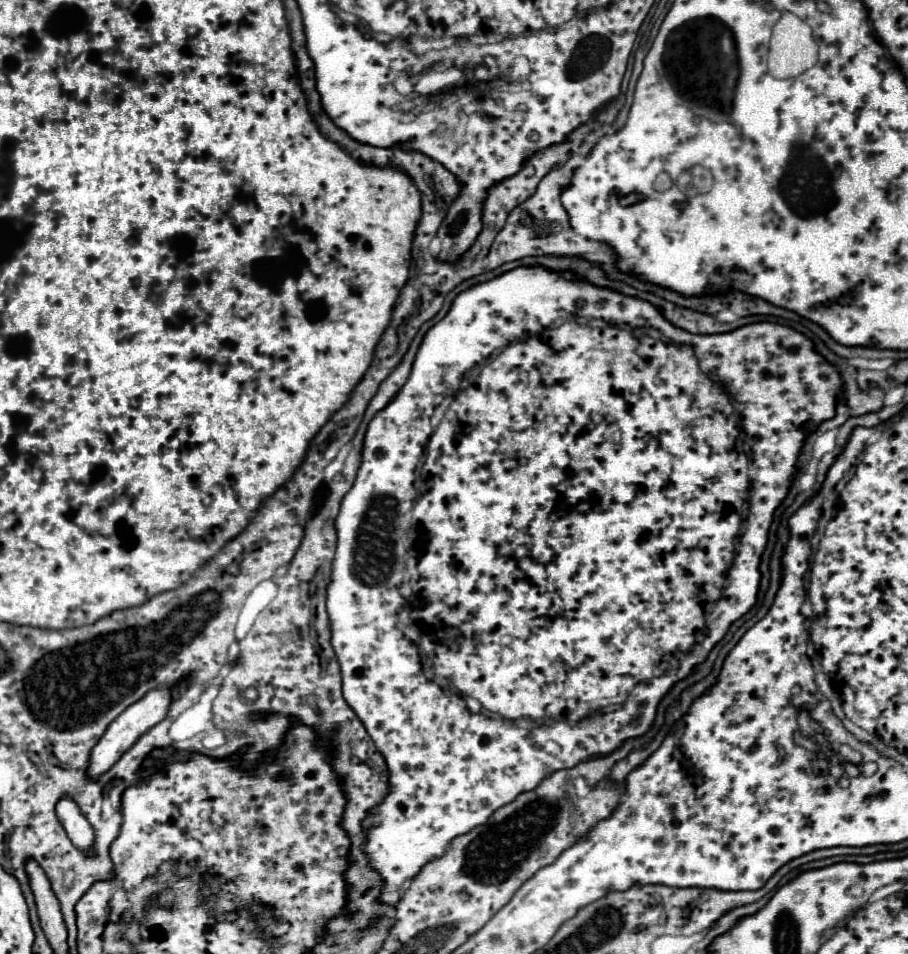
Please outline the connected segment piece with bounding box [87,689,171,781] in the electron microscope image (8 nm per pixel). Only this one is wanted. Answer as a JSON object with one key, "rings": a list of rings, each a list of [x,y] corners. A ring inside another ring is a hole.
{"rings":[[[153,689],[149,691],[141,701],[133,703],[131,707],[127,707],[103,733],[103,737],[97,741],[97,745],[93,747],[91,755],[89,755],[89,765],[87,765],[87,777],[97,781],[103,773],[107,773],[117,761],[119,757],[139,739],[139,735],[143,735],[147,729],[151,729],[153,725],[157,725],[159,721],[165,719],[167,715],[167,707],[171,703],[171,691],[169,689]]]}

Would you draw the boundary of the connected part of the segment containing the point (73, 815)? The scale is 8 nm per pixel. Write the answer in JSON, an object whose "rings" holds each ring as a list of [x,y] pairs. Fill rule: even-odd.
{"rings":[[[61,799],[57,803],[57,817],[59,817],[63,829],[67,831],[71,843],[79,851],[91,853],[93,841],[95,841],[95,833],[93,833],[93,827],[89,825],[89,821],[85,819],[85,815],[79,811],[77,803],[71,801],[71,799]]]}

